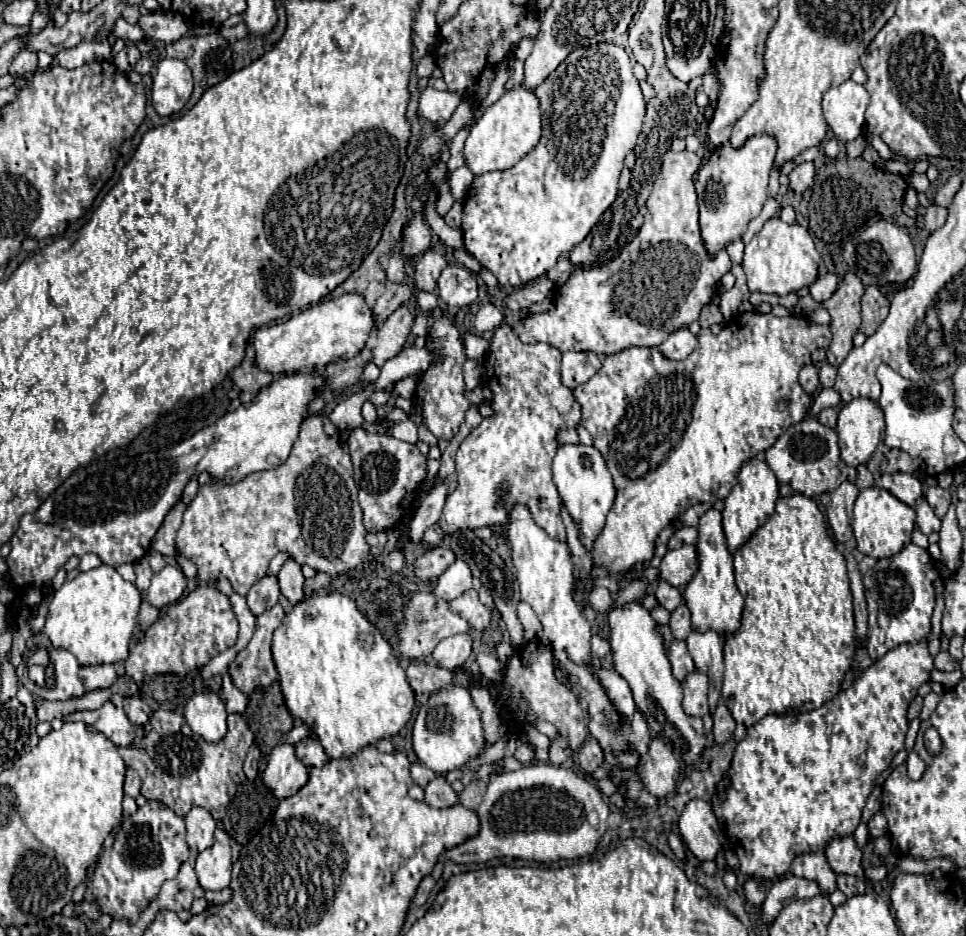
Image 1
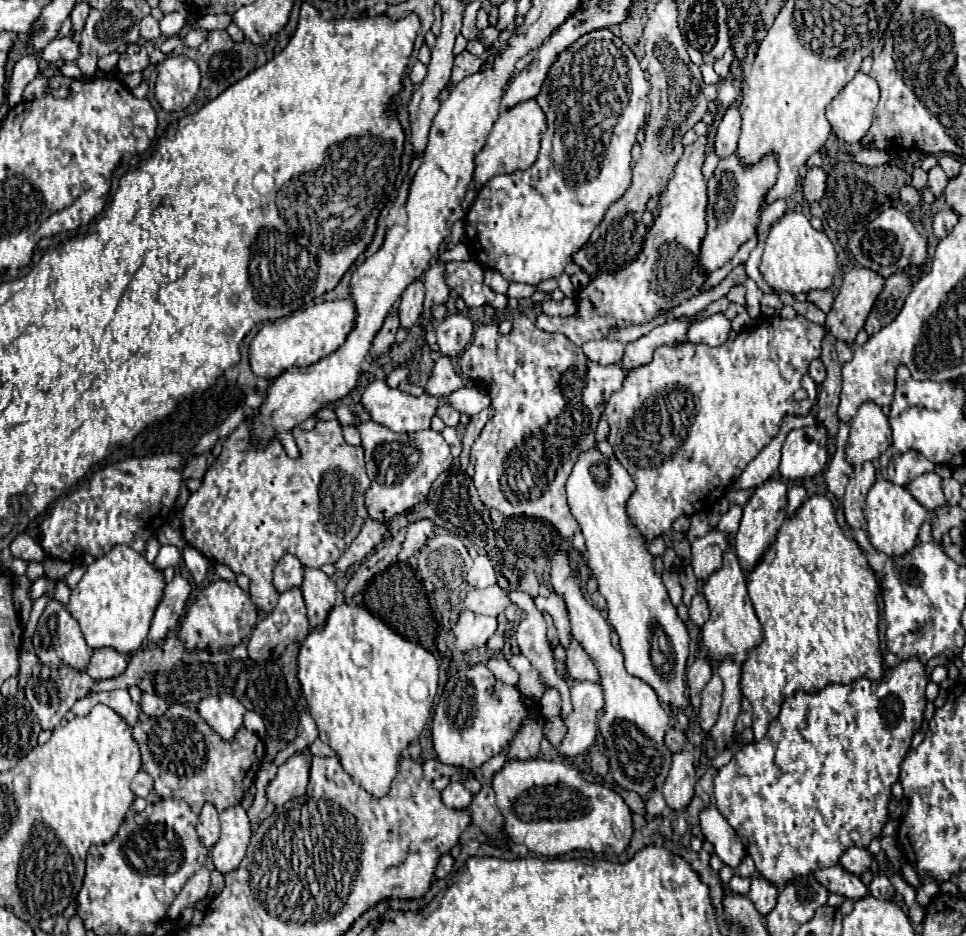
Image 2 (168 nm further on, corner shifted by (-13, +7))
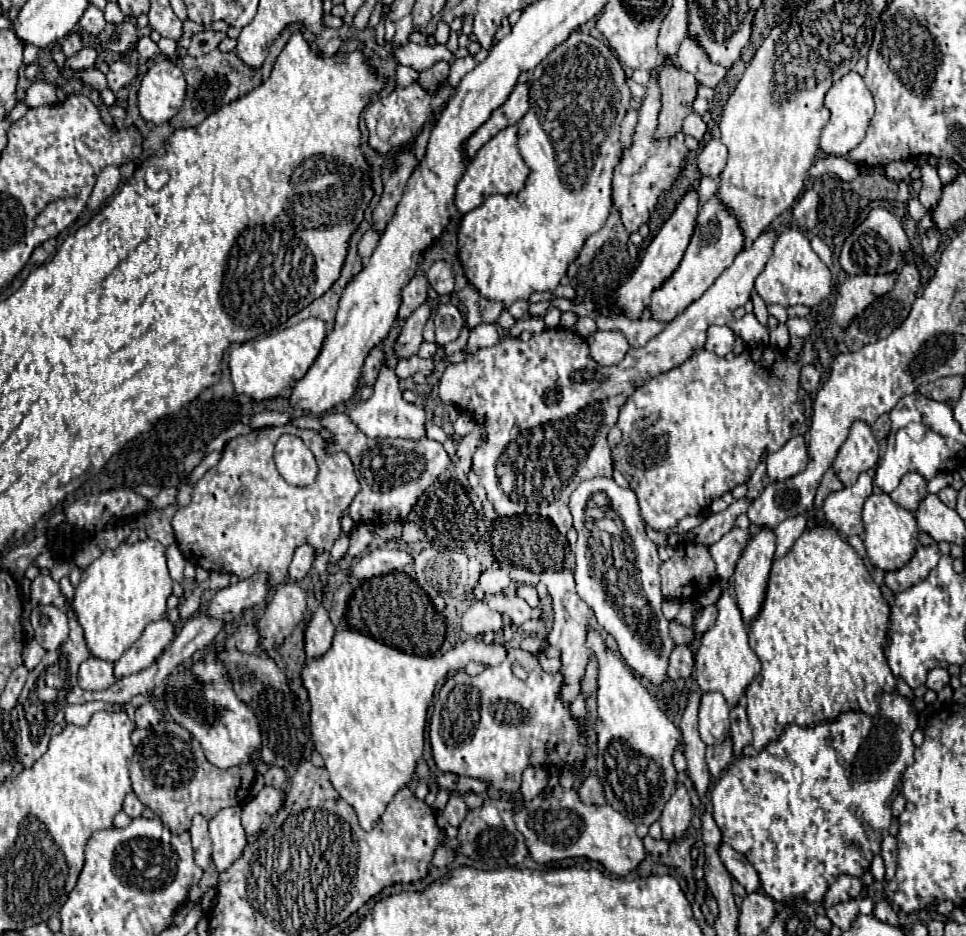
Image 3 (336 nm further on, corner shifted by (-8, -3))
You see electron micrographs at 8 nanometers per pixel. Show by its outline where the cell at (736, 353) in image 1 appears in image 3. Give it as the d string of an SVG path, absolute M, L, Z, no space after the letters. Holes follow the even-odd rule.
M806 342L798 362L790 362L784 352L768 346L746 350L734 360L700 350L682 366L658 374L636 388L620 412L618 428L622 430L622 442L612 450L612 458L614 468L624 474L640 498L642 520L654 530L664 532L674 528L684 516L706 512L712 500L746 482L764 450L774 452L794 434L804 434L804 402L808 396L798 384L798 374L800 368L810 362L814 362L810 342Z

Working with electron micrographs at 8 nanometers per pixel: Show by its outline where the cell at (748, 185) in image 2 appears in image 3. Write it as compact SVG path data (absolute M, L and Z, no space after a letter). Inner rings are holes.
M712 196L700 208L696 230L690 238L690 244L684 252L680 266L658 290L652 292L652 302L650 302L652 318L658 322L672 322L678 314L682 314L682 310L686 310L686 306L698 300L714 284L718 274L722 274L722 270L726 270L734 262L742 246L744 246L744 234L738 228L736 218L726 210L726 206L720 202L718 196Z

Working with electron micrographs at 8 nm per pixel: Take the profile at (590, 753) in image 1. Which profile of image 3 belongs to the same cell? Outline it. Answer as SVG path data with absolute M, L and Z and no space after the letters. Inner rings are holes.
M588 776L588 778L582 782L582 786L580 786L578 794L580 794L582 802L586 802L586 804L600 806L602 802L606 802L606 800L604 800L602 784L600 784L600 780L598 780L596 776Z

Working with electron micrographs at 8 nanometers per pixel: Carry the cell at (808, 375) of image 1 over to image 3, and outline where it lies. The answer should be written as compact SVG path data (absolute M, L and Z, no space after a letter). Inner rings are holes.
M806 364L800 370L800 386L806 390L806 394L814 394L820 386L820 372L814 364Z

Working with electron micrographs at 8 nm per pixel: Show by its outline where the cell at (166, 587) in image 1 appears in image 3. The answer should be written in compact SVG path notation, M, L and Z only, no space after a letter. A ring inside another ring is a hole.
M166 616L158 622L148 624L140 640L114 664L116 680L136 674L154 664L156 658L164 652L164 648L172 642L172 638L174 638L174 624Z

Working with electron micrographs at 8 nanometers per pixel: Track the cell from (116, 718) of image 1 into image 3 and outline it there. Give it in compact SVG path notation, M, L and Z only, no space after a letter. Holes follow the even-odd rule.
M86 702L86 704L78 704L78 706L68 706L66 708L66 722L76 724L76 726L86 726L94 712L98 712L98 710L114 710L114 708L116 706L110 706L106 702Z

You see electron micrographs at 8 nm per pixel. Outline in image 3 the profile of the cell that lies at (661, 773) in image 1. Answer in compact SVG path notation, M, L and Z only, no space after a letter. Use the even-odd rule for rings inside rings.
M678 784L676 792L672 794L672 798L666 802L666 806L662 810L660 826L662 826L664 840L672 842L672 840L682 838L686 834L690 822L692 822L690 796L688 796L684 784Z

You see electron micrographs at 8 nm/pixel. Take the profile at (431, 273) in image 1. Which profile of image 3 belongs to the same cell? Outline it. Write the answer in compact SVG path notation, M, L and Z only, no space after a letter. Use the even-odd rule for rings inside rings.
M426 302L420 308L416 308L412 312L412 316L404 322L404 326L402 326L402 330L400 330L400 334L398 334L396 342L394 342L394 356L398 360L410 358L410 356L414 356L418 352L420 344L424 342L422 328L424 328L424 322L430 318L430 312L432 312L430 304Z

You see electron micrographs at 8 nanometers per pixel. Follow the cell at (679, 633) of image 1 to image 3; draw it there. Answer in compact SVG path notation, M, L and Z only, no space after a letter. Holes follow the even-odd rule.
M706 606L706 608L698 614L698 618L696 618L696 622L694 622L694 632L706 632L710 626L714 626L716 616L718 616L716 606Z

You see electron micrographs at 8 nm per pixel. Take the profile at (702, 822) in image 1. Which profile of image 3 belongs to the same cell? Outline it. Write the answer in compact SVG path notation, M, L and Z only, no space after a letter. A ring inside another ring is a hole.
M722 844L722 846L720 846L720 858L722 858L724 866L728 868L728 872L732 874L732 878L736 878L736 880L746 888L746 892L760 890L758 872L754 870L754 866L752 866L742 854L738 854L738 852L736 852L732 846L728 846L728 844Z

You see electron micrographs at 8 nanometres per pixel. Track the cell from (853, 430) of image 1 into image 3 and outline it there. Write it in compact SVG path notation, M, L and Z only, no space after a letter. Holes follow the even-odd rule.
M854 422L848 440L840 448L832 470L844 486L852 486L858 474L870 470L878 462L878 442L866 422Z

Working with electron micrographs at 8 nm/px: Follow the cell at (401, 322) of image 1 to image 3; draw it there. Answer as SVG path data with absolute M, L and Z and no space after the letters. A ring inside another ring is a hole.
M416 274L402 290L402 306L398 310L398 318L406 320L422 302L428 298L428 280L426 276Z

